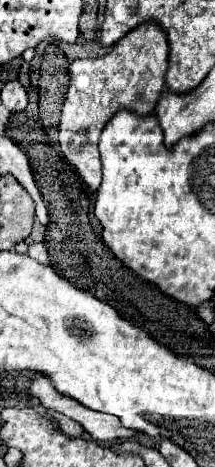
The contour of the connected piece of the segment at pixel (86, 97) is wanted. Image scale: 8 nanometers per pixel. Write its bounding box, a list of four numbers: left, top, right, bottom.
[58,23,168,195]

